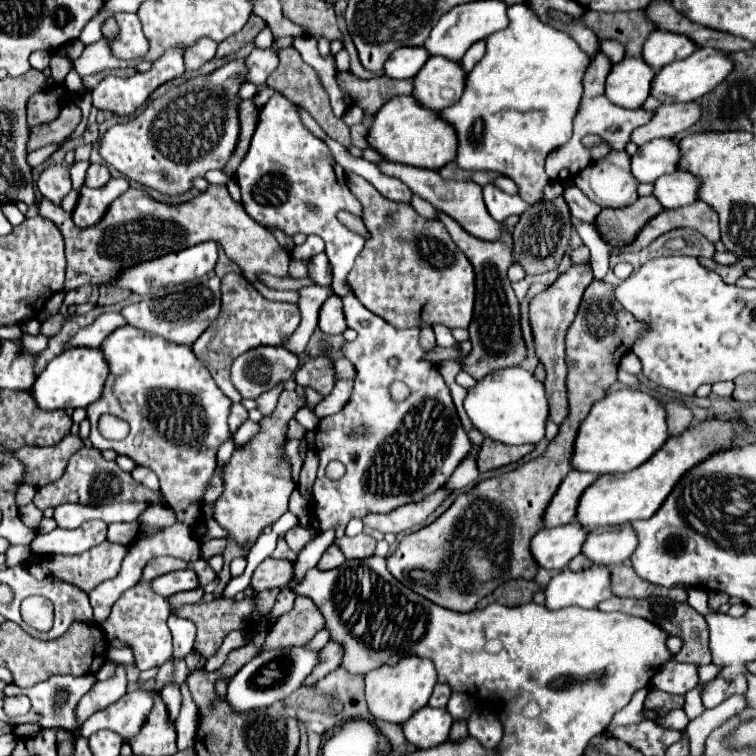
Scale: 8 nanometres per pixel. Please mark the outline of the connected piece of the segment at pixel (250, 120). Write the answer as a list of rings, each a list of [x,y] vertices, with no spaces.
[[[253,98],[249,100],[243,100],[241,102],[241,140],[237,144],[237,152],[233,152],[233,156],[229,158],[229,164],[223,168],[223,172],[227,176],[233,176],[237,166],[241,164],[241,160],[245,158],[247,150],[249,150],[249,142],[251,142],[251,136],[257,128],[257,118],[259,118],[259,110],[253,102]]]

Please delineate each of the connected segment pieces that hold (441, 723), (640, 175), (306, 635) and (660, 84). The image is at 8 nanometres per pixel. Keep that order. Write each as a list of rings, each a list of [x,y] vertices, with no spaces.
[[[425,706],[425,708],[417,710],[403,724],[403,732],[405,732],[407,742],[425,750],[425,748],[433,748],[449,738],[451,722],[453,722],[453,718],[447,712],[447,708]]]
[[[657,138],[639,148],[631,158],[631,172],[639,182],[655,182],[663,174],[679,170],[681,150],[673,138]]]
[[[297,596],[295,608],[281,616],[267,636],[265,650],[291,648],[293,644],[305,644],[325,626],[323,614],[317,610],[311,598]]]
[[[697,48],[689,58],[681,62],[671,62],[669,66],[661,68],[659,74],[653,80],[651,96],[659,98],[663,104],[671,102],[693,102],[703,98],[707,92],[711,92],[717,84],[721,84],[729,72],[733,70],[733,58],[727,52],[721,52],[717,48]]]

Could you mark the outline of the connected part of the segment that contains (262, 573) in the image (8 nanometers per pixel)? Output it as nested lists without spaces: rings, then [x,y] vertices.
[[[266,558],[254,571],[250,586],[259,593],[269,588],[285,586],[293,576],[293,566],[287,560]]]

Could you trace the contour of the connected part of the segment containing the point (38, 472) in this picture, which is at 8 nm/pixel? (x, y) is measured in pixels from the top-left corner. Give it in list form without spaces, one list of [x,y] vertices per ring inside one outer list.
[[[69,434],[67,438],[63,438],[55,446],[21,448],[13,454],[27,466],[25,482],[39,488],[39,484],[47,484],[47,482],[57,480],[63,474],[65,464],[69,462],[69,456],[73,456],[73,452],[77,452],[77,448],[81,448],[81,446],[83,446],[81,438]]]

